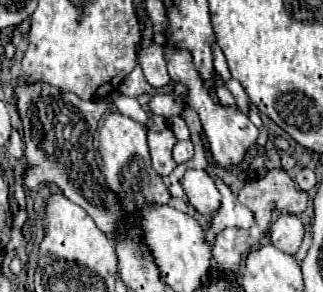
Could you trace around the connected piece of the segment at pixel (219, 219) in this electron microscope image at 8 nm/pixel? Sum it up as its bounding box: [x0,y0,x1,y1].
[204,177,254,243]

